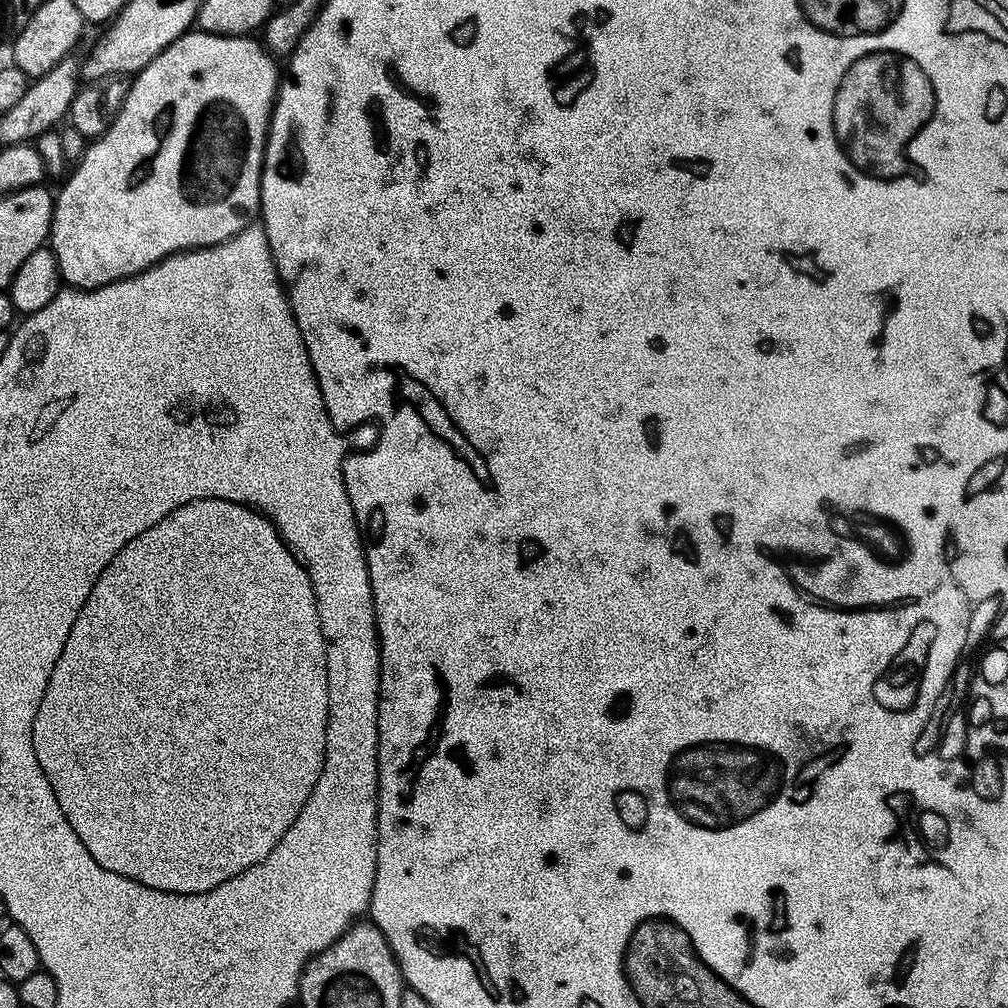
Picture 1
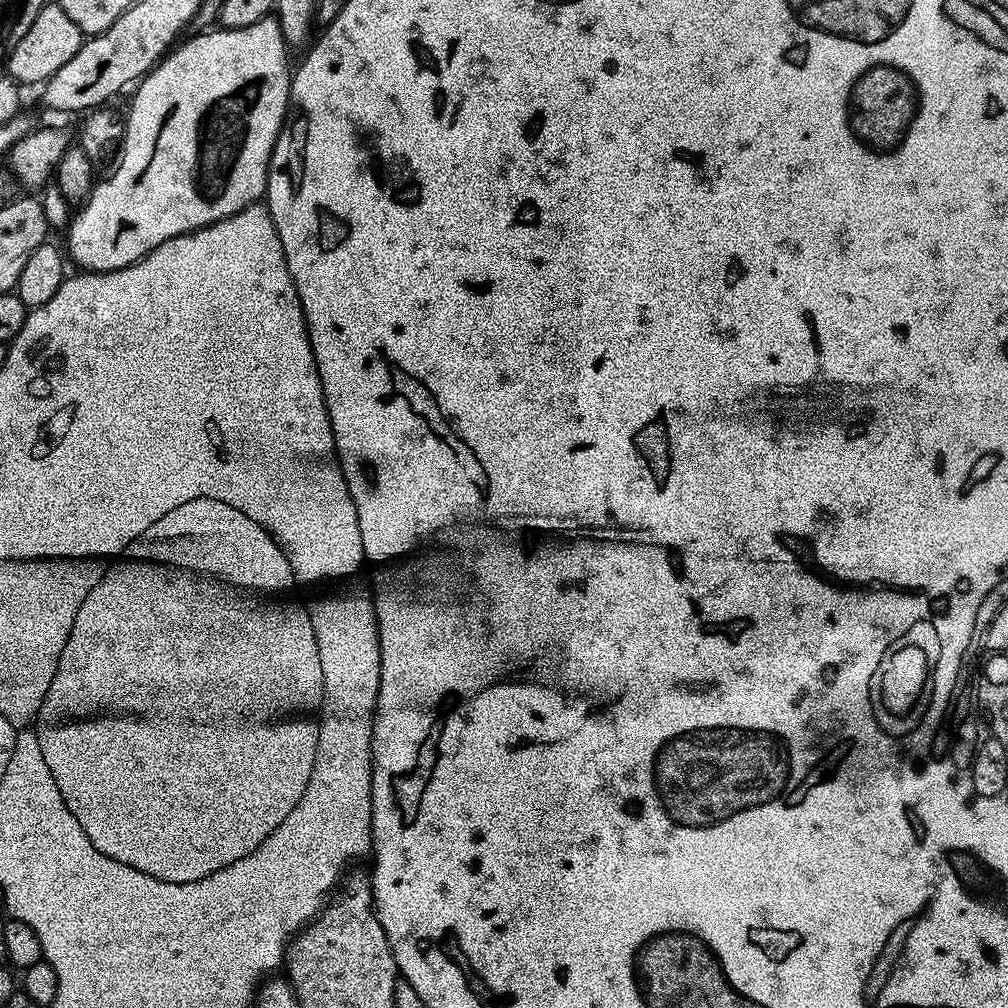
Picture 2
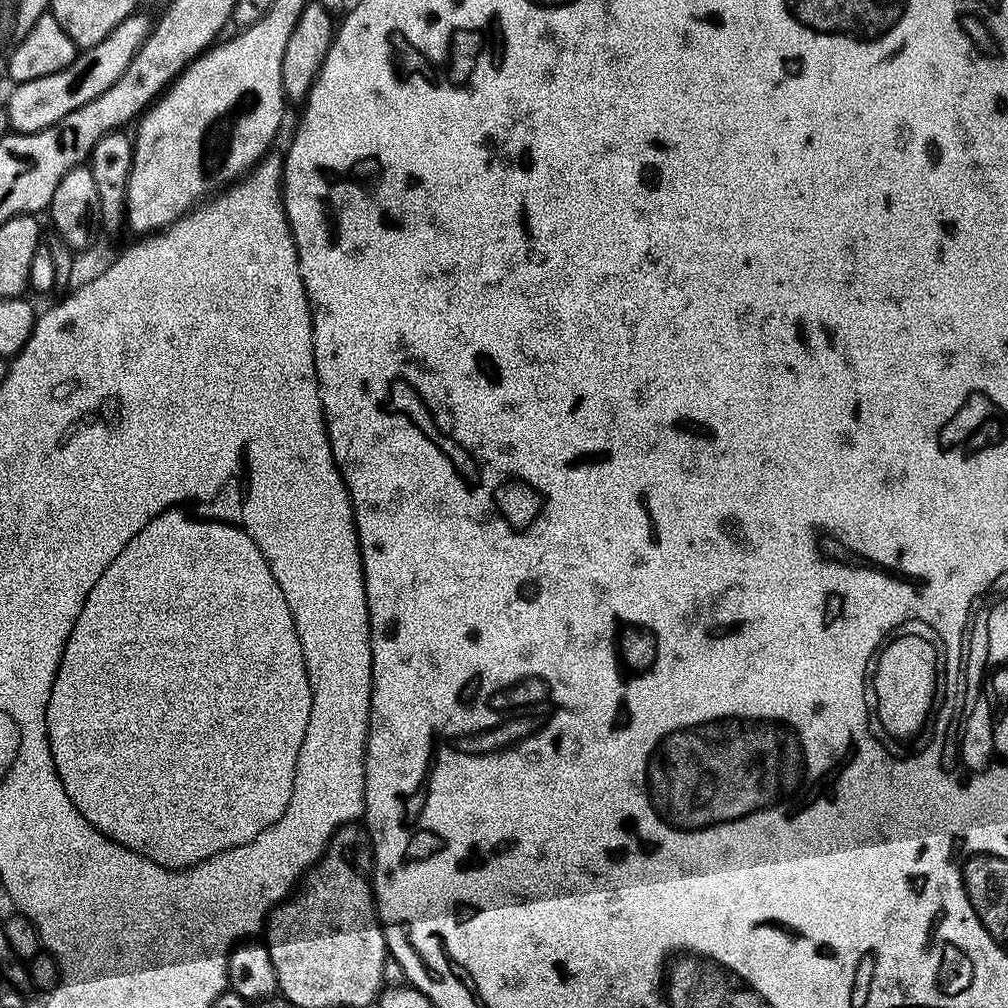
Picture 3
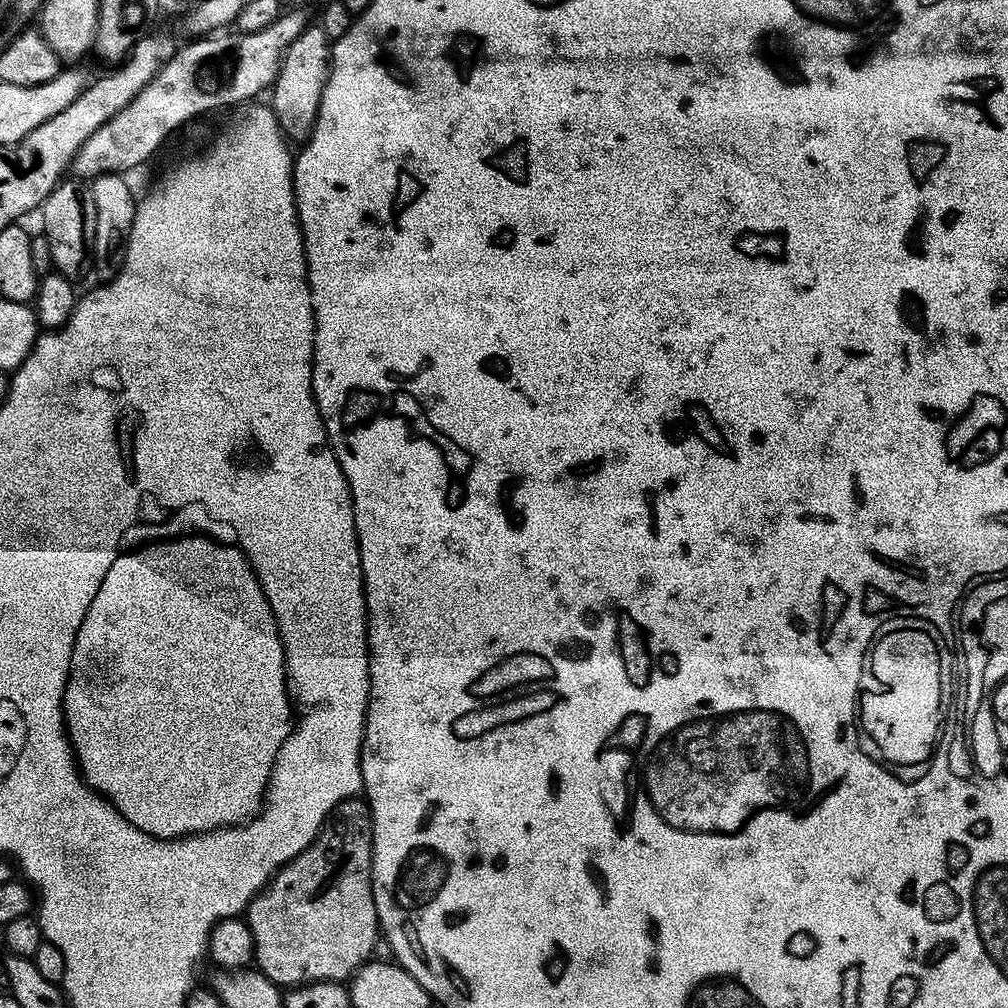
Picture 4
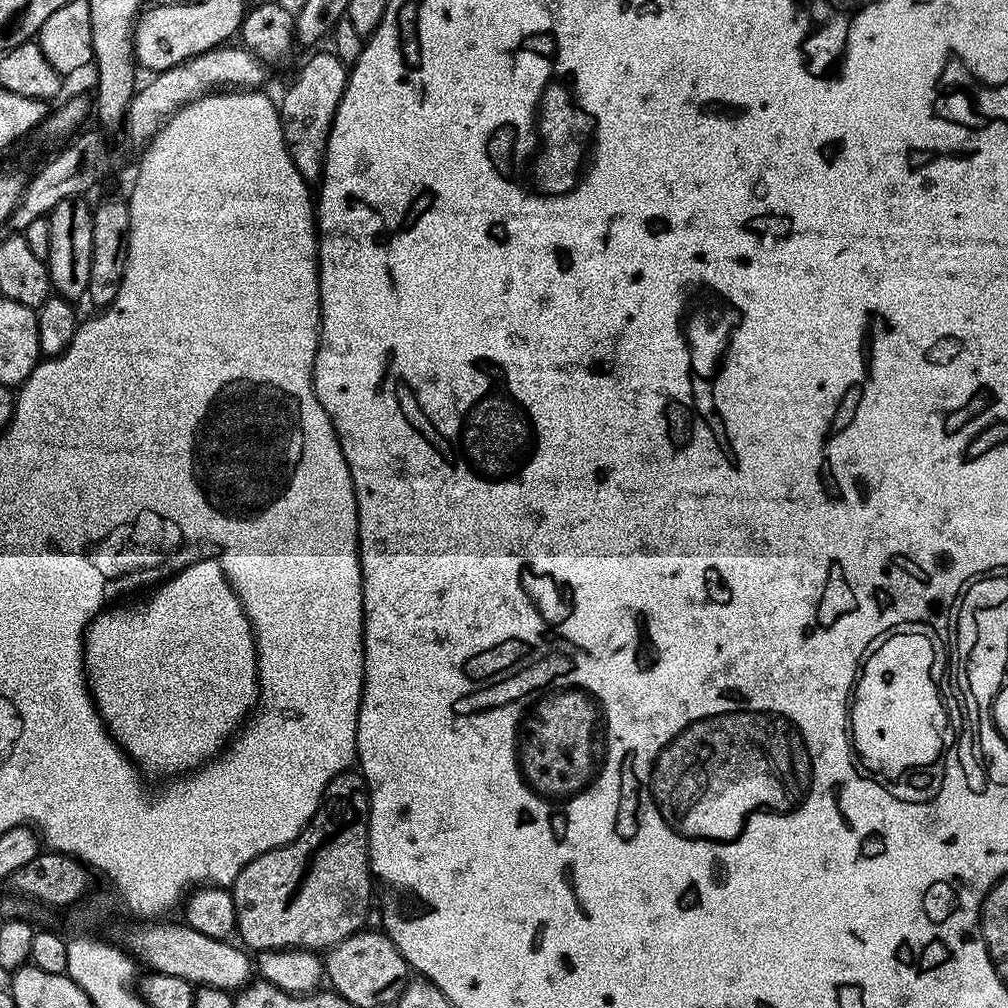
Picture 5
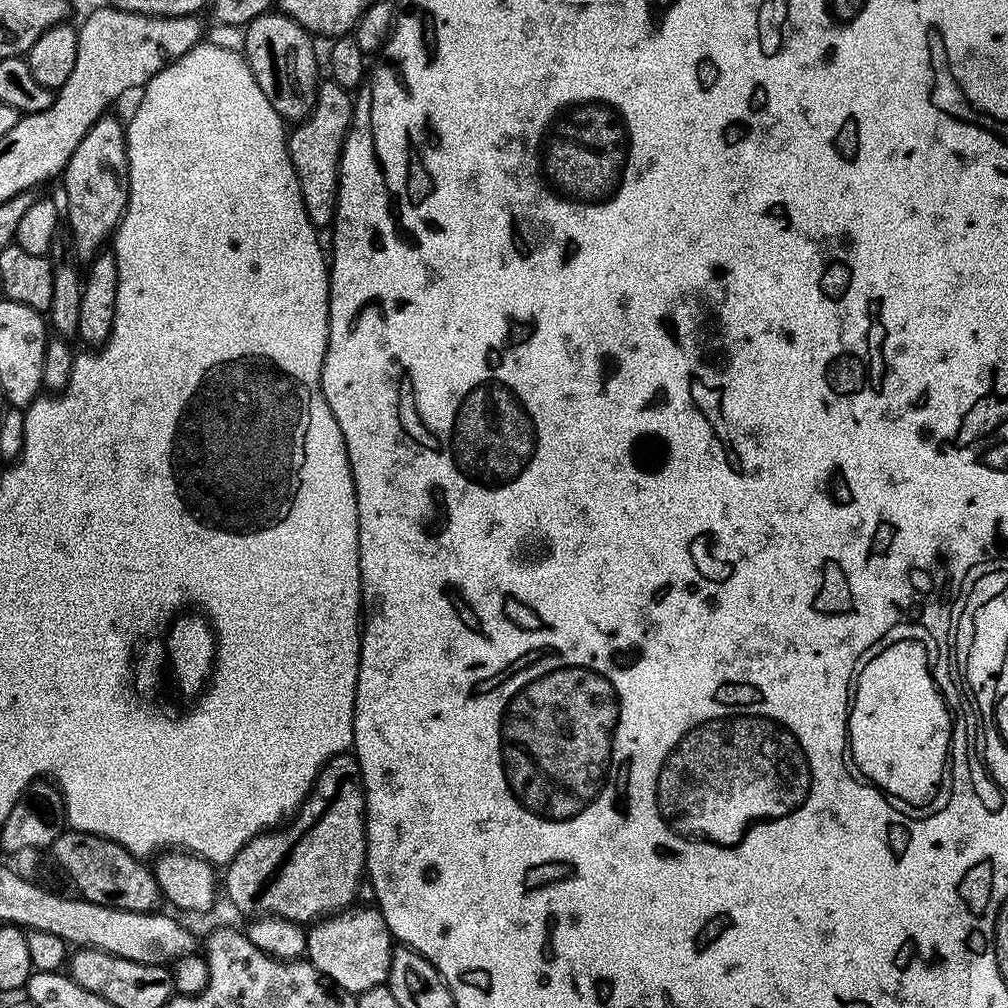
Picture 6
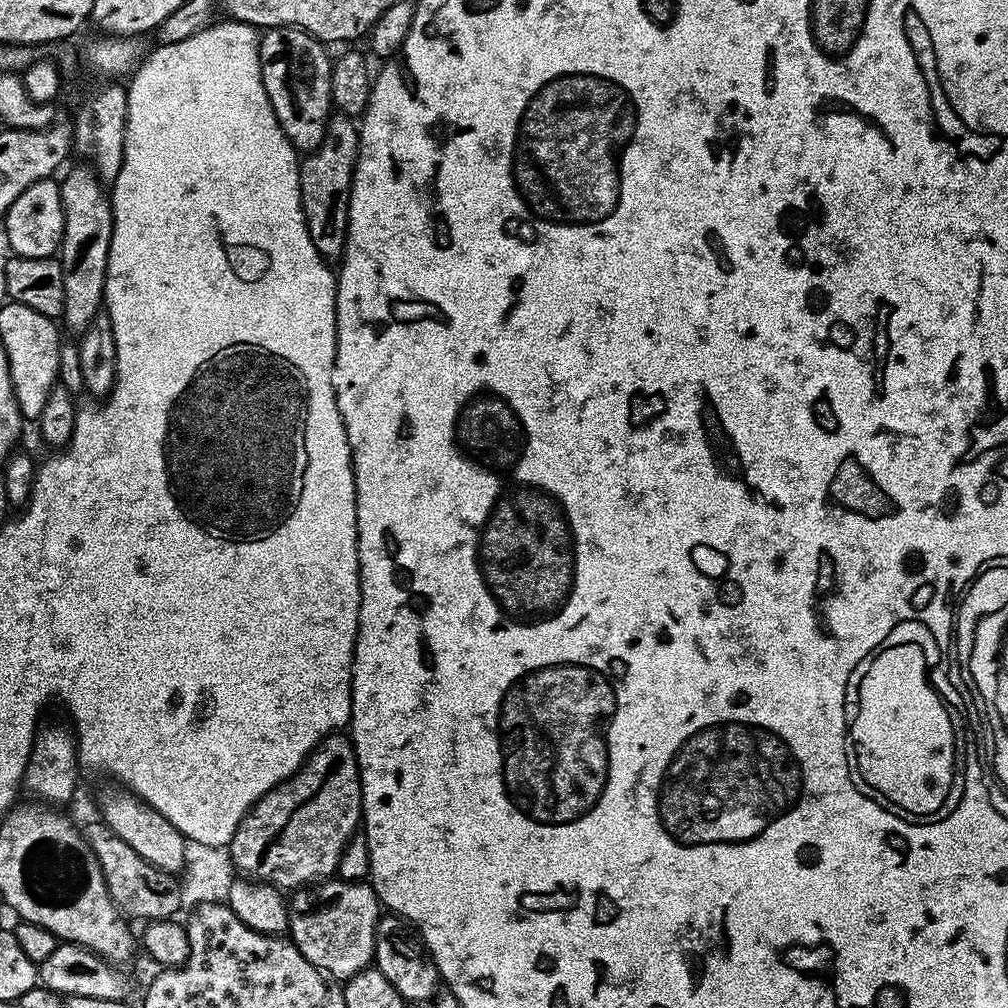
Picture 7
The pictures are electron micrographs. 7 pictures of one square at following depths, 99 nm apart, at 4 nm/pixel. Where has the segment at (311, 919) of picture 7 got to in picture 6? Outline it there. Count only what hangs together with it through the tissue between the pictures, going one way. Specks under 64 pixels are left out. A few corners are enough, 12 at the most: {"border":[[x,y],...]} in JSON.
{"border":[[353,906],[307,929],[308,963],[348,994],[381,987],[392,931]]}

